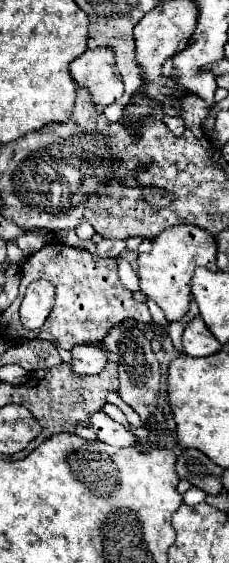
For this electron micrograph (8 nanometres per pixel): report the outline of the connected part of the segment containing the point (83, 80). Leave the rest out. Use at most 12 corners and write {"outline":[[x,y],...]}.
{"outline":[[87,49],[69,73],[99,113],[123,95],[115,59]]}

